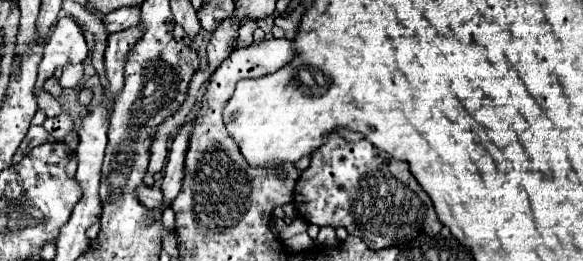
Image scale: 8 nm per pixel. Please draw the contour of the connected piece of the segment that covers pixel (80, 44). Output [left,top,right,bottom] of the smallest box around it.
[35,17,89,95]

